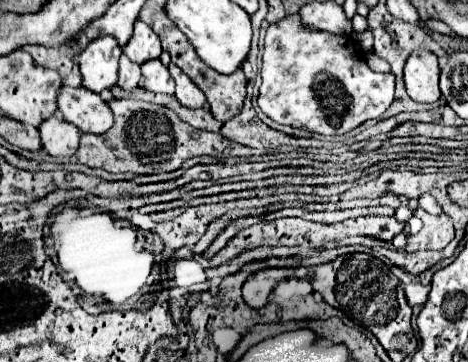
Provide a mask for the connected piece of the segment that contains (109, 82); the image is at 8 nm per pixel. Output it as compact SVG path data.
M101 37L89 43L89 47L79 55L81 65L81 85L89 91L101 93L103 89L111 89L117 83L117 67L119 67L121 49L113 37Z

